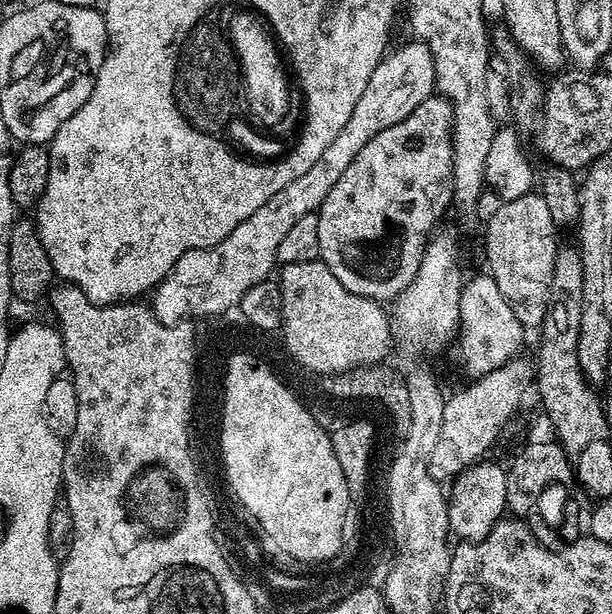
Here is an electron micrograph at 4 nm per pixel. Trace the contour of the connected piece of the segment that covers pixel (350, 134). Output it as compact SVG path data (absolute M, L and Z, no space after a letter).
M413 42L404 44L397 52L389 51L380 65L370 74L370 82L366 82L366 90L362 90L362 98L354 105L354 112L346 121L346 126L338 130L338 138L322 150L322 158L302 174L302 178L294 178L274 198L270 198L246 222L234 226L230 234L222 242L209 248L190 250L174 262L172 273L161 284L156 285L150 296L150 303L159 309L160 317L166 321L176 321L176 317L184 313L215 312L228 307L233 301L242 298L250 286L269 279L277 267L278 242L286 238L290 226L298 222L298 218L315 213L320 203L330 194L334 182L342 178L346 166L358 158L358 150L374 138L374 134L382 134L394 122L402 122L406 114L411 114L426 99L433 95L435 87L435 68L431 52L425 43Z

